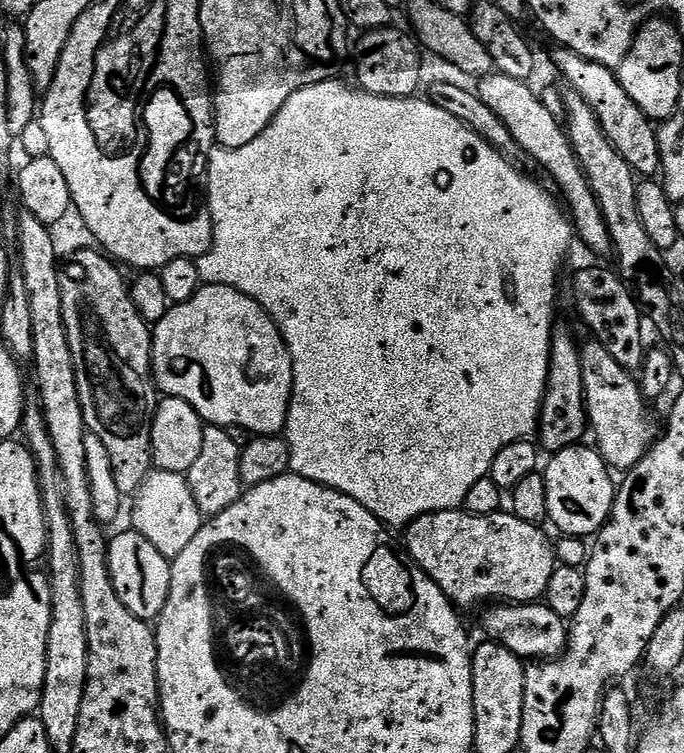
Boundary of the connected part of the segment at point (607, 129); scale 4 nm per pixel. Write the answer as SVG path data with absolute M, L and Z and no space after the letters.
M568 48L555 49L554 64L569 83L569 89L581 94L586 104L594 110L603 132L611 144L622 154L628 165L637 175L644 178L655 177L660 172L660 151L653 121L649 120L644 111L622 89L617 73L593 60L582 58Z

